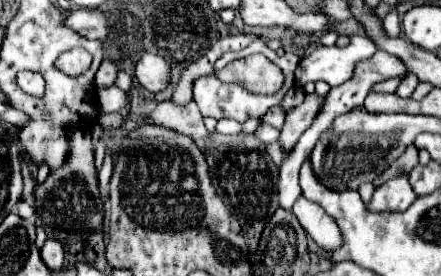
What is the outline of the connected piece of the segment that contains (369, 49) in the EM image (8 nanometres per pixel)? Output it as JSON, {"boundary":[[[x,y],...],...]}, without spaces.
{"boundary":[[[352,35],[350,45],[344,49],[322,45],[308,59],[300,61],[296,69],[296,81],[298,85],[308,81],[326,81],[328,85],[336,87],[352,77],[356,63],[373,55],[374,43],[358,35]]]}

